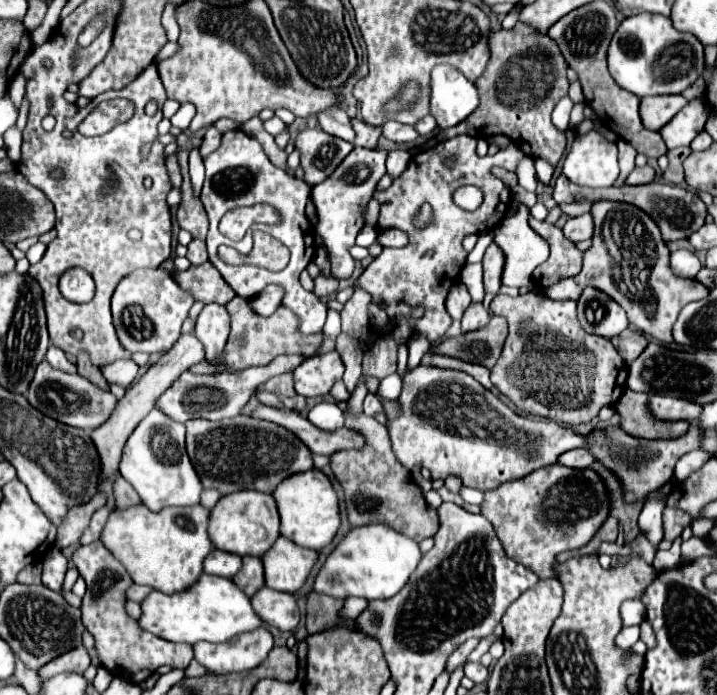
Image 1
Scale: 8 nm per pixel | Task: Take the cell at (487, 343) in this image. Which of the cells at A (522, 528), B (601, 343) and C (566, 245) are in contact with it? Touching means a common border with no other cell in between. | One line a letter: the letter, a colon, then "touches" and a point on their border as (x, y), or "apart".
A: apart
B: touches (505, 339)
C: apart

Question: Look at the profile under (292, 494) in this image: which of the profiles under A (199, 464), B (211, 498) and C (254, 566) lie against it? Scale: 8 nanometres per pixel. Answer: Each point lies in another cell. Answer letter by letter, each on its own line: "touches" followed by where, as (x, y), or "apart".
A: touches (289, 476)
B: apart
C: apart

